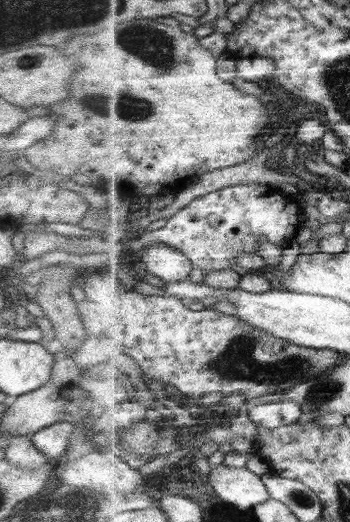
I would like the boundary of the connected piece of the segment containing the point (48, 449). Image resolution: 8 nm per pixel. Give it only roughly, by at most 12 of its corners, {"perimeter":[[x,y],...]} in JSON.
{"perimeter":[[58,422],[34,432],[30,440],[46,459],[59,462],[72,424]]}

